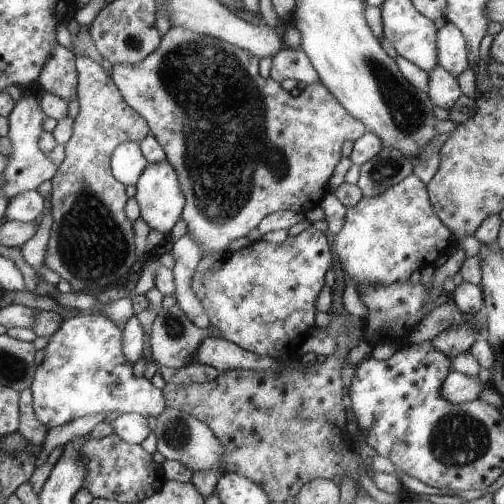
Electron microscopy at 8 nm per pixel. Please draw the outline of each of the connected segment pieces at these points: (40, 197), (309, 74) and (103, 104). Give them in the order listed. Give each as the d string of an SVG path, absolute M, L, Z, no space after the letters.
M39 190L22 192L10 199L6 219L13 221L34 222L47 210L47 197Z
M301 48L278 50L272 57L270 77L280 83L288 78L295 78L306 84L314 84L319 81L318 72Z
M79 56L79 69L80 69L79 100L81 103L81 111L79 112L79 115L77 116L74 136L72 137L72 140L70 140L70 142L68 142L68 144L66 144L66 148L67 148L66 160L64 161L64 164L60 167L58 174L53 178L53 182L54 182L54 186L55 186L54 194L53 194L53 214L54 214L54 216L53 216L53 226L52 226L52 230L51 230L51 237L49 240L49 245L47 246L47 252L46 252L46 256L45 256L45 264L47 265L48 268L57 272L61 278L68 280L68 282L70 282L70 284L72 285L74 291L78 291L78 292L85 291L86 294L92 294L92 296L96 296L92 293L95 290L95 288L98 289L98 295L100 295L102 292L106 291L107 289L112 289L112 288L129 287L129 288L135 289L135 283L138 282L138 279L139 279L141 273L143 272L143 270L147 267L152 266L152 260L151 260L152 253L148 251L148 252L143 252L143 254L142 254L143 240L136 236L136 220L130 220L130 217L127 214L127 204L129 203L129 200L131 199L128 197L128 192L126 192L126 188L128 188L128 185L124 184L121 180L118 180L118 177L115 175L115 172L113 169L113 158L114 158L114 153L116 152L116 149L121 144L124 144L124 143L127 143L130 141L136 142L136 141L142 140L143 138L146 138L146 136L148 134L150 134L150 125L148 124L147 120L144 120L143 116L140 116L139 112L136 112L136 109L132 108L131 104L128 104L128 101L126 100L126 97L124 96L124 93L122 92L122 90L120 90L119 84L114 80L114 77L112 76L112 74L109 74L108 72L106 72L106 70L103 68L103 66L101 64L96 63L95 60L92 60L92 58L88 58L88 56Z

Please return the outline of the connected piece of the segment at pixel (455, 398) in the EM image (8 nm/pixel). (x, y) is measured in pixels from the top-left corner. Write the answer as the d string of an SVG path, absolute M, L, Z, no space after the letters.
M453 370L443 383L443 396L454 404L476 401L481 392L489 387L489 382L482 382L479 376L468 376Z

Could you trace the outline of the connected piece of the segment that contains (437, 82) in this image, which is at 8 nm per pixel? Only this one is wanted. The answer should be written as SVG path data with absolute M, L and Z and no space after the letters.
M442 66L436 67L434 71L430 72L427 94L436 106L447 111L451 110L456 100L463 95L456 76L452 76L450 71L444 70Z

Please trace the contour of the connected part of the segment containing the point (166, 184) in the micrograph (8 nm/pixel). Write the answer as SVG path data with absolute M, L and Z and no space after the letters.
M167 160L148 164L135 186L137 190L135 197L140 207L141 217L148 223L151 230L158 230L164 235L169 234L172 226L181 219L182 208L184 208L182 182L175 167Z

